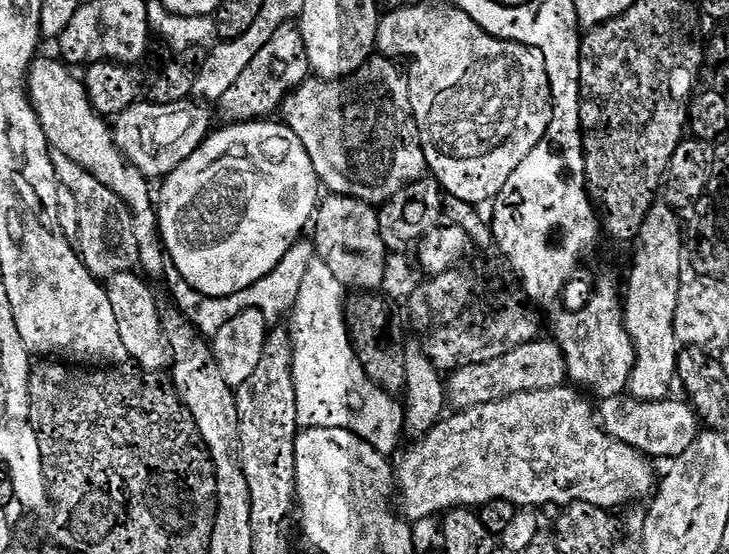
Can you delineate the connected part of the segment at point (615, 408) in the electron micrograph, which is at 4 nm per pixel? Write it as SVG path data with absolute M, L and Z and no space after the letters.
M627 395L615 396L610 400L601 401L598 420L604 432L615 440L638 449L651 459L673 460L688 454L695 447L698 428L700 429L699 417L692 406L687 401L674 399L667 399L665 404L657 404L635 400Z

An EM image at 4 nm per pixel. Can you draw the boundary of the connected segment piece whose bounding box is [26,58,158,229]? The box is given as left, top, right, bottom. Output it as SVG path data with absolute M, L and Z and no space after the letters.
M37 58L32 61L26 77L26 95L42 122L49 145L66 154L70 162L78 162L82 170L94 174L106 190L114 190L114 194L118 194L118 198L122 198L124 205L132 211L132 219L137 225L148 224L155 229L158 212L154 207L154 188L148 185L147 178L134 165L124 161L127 160L125 153L116 144L109 121L92 108L81 77L71 76L68 72L72 73L69 65L59 59Z

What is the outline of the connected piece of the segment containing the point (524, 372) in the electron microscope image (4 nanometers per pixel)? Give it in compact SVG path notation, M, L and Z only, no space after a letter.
M537 338L500 358L453 371L446 382L446 398L453 409L464 411L476 405L504 400L515 393L563 387L566 381L567 368L561 348L554 340Z

